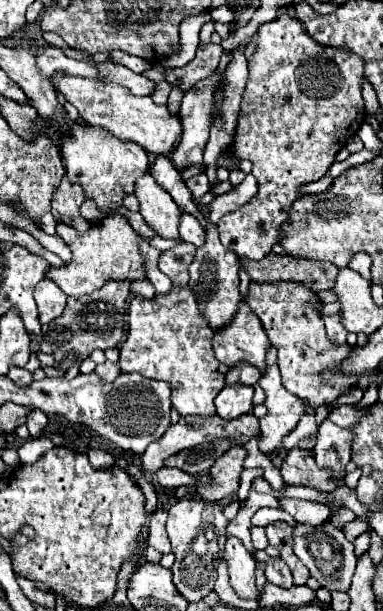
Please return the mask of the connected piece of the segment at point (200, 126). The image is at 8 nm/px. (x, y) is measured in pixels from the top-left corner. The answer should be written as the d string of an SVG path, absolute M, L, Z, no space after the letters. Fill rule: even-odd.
M220 75L202 79L194 91L184 93L180 103L180 119L184 121L184 133L178 147L172 151L172 163L178 171L188 165L202 163L202 153L208 143L210 121L214 111L214 89L220 81Z

